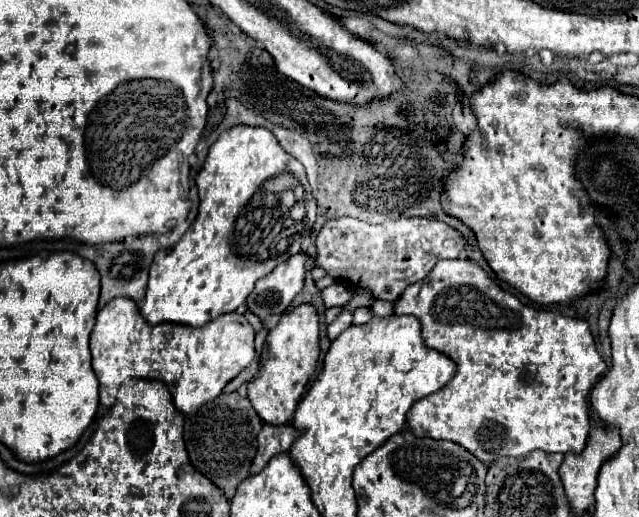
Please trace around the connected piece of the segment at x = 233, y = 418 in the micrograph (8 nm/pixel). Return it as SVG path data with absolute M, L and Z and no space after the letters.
M237 392L221 394L213 402L201 406L197 410L197 416L189 414L185 418L183 438L193 466L201 474L209 476L209 480L215 482L227 498L233 498L237 484L249 476L251 460L257 452L257 434L261 426L263 422L253 410L251 402L247 398L241 398Z

